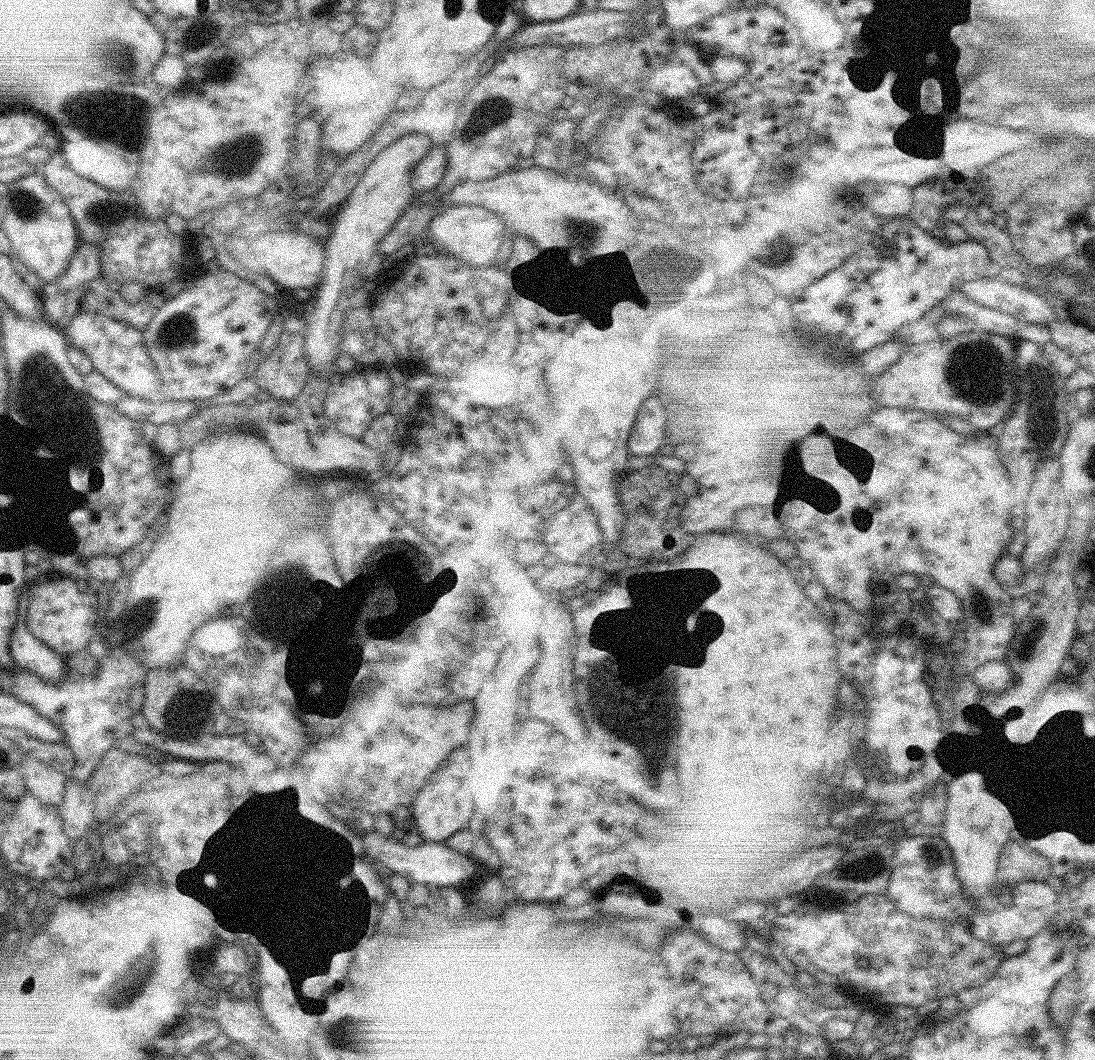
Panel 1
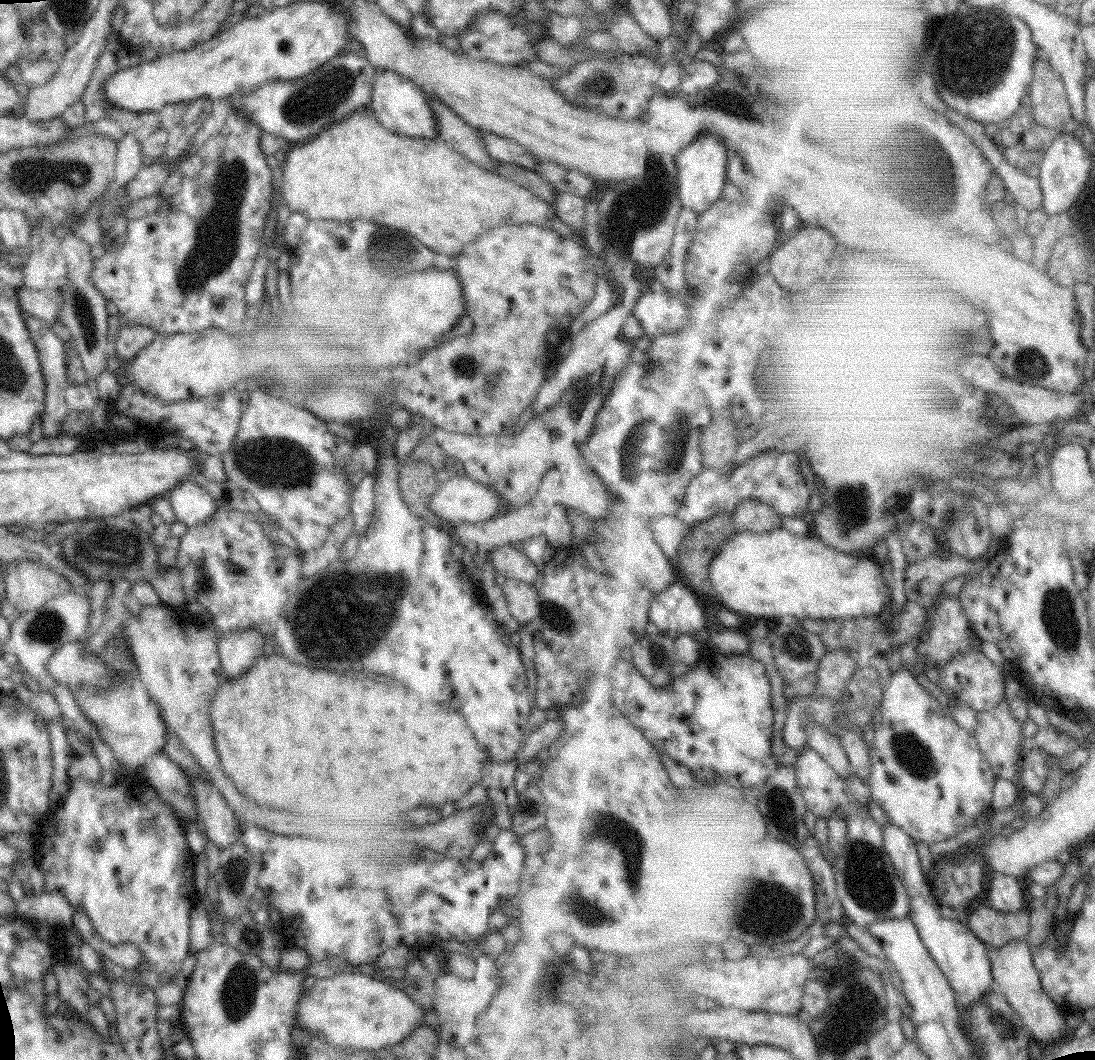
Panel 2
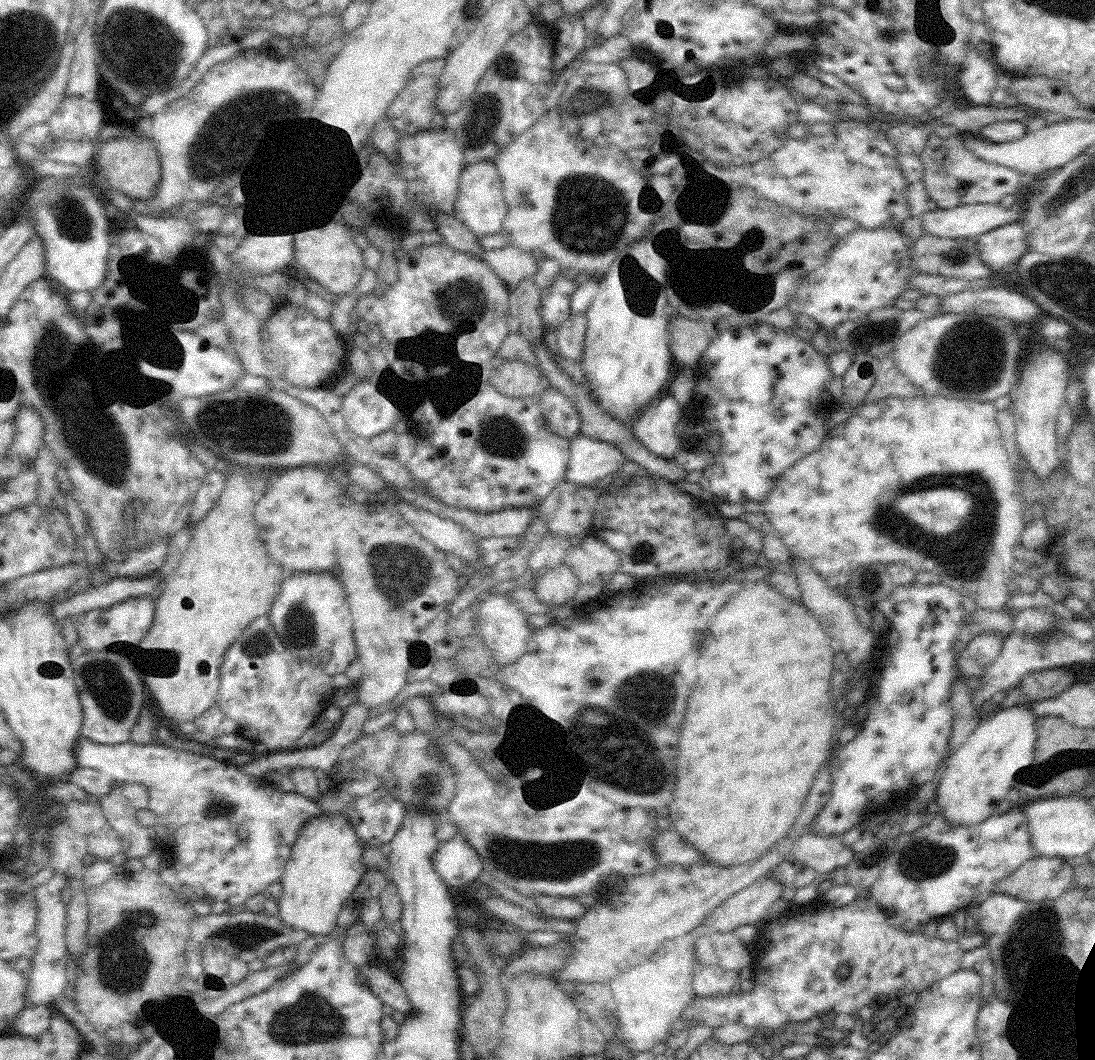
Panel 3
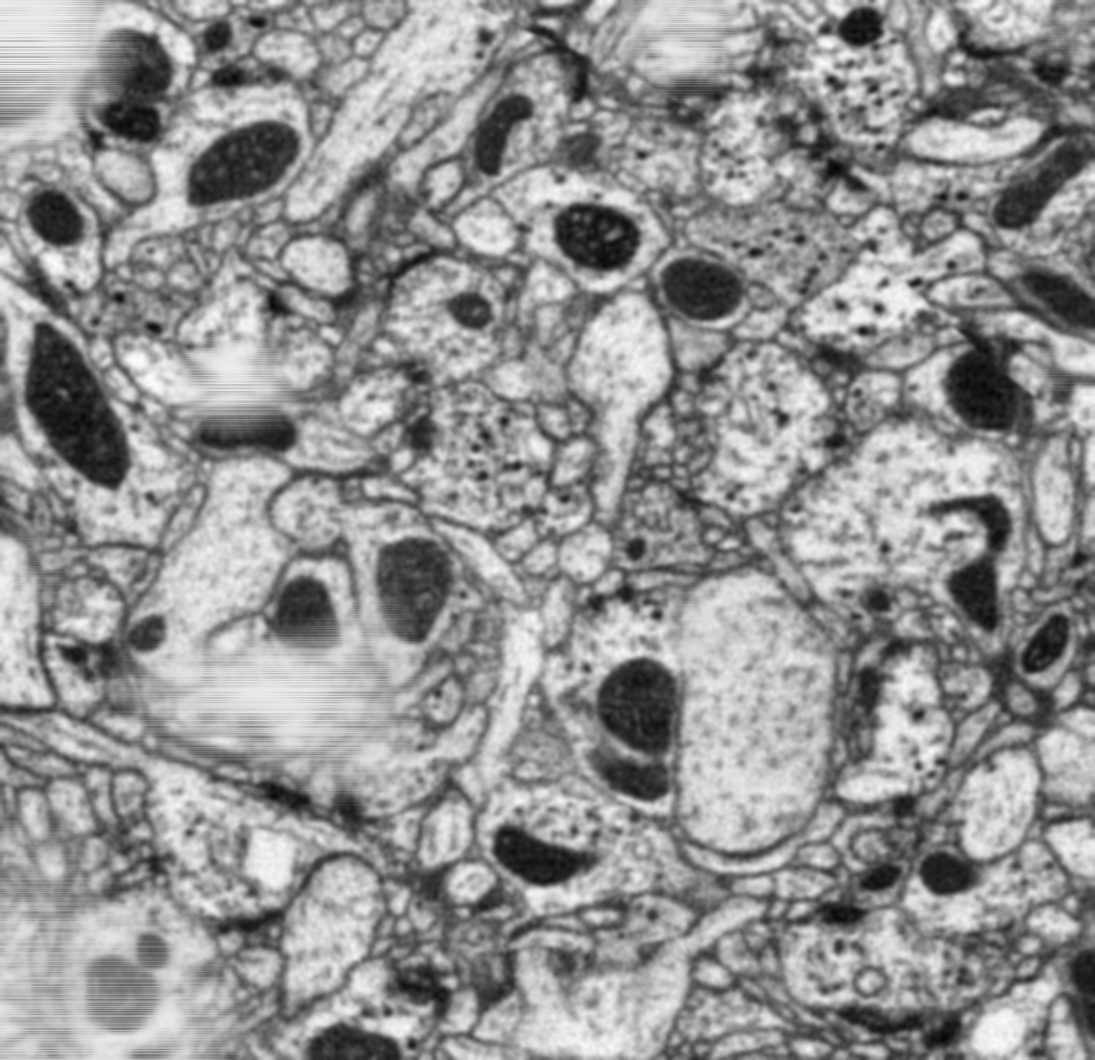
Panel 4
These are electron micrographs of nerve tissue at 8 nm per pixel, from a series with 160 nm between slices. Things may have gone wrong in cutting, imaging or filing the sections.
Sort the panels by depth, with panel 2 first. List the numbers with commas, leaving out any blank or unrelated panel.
2, 3, 4, 1

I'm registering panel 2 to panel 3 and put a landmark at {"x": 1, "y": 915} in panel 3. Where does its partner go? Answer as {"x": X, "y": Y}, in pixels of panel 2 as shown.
{"x": 60, "y": 53}

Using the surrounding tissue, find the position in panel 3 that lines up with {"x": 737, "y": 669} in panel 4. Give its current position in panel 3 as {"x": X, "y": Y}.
{"x": 749, "y": 666}

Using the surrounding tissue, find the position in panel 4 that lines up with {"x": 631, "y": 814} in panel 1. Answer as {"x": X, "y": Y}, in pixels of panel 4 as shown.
{"x": 637, "y": 830}

